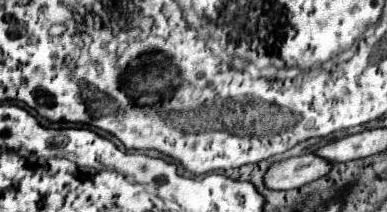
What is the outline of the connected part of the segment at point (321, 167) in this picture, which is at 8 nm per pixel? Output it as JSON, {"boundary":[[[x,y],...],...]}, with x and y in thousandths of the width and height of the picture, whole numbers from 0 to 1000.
{"boundary":[[[788,726],[705,774],[685,821],[685,868],[705,896],[778,887],[855,811],[860,774],[819,726]]]}

